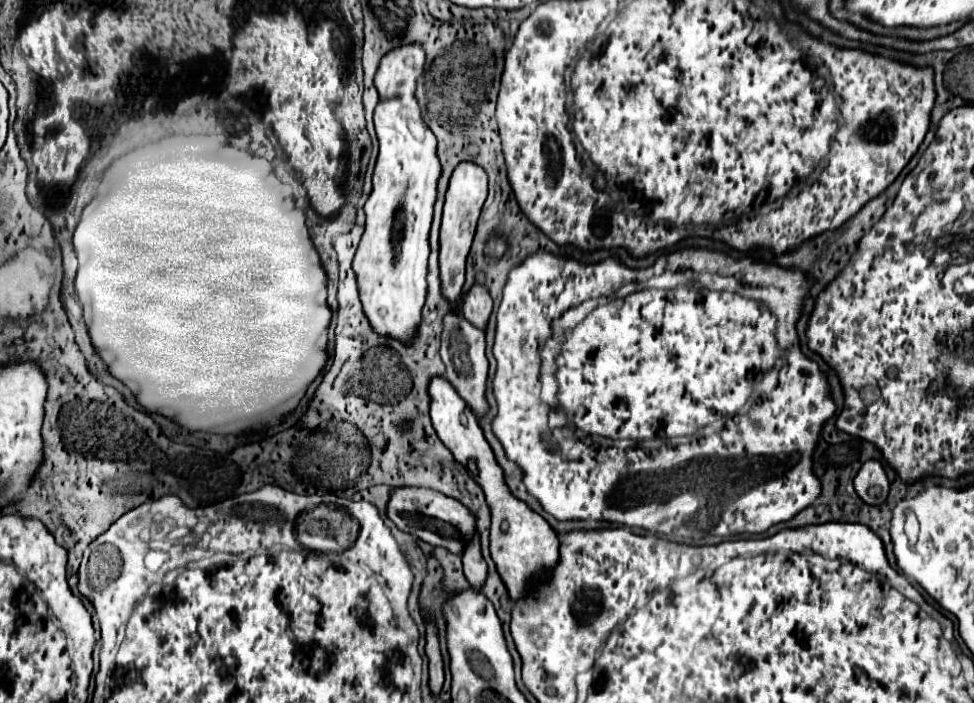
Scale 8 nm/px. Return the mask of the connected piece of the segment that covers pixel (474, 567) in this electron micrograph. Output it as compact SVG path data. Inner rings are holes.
M478 535L468 543L466 551L462 553L462 563L464 563L464 575L470 581L470 585L476 591L482 591L482 587L486 585L486 579L488 579L488 567L486 567L482 553L480 553Z

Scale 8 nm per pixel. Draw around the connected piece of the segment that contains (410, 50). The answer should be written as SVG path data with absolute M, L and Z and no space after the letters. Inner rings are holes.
M406 45L390 51L374 77L380 101L374 109L374 125L380 141L380 153L374 167L374 189L364 205L366 231L354 257L360 299L368 321L376 333L406 341L420 323L420 309L426 297L428 231L432 223L432 205L436 201L436 181L440 163L436 157L436 137L420 115L414 97L416 79L424 71L426 55L420 45ZM396 219L402 223L398 251L390 231Z

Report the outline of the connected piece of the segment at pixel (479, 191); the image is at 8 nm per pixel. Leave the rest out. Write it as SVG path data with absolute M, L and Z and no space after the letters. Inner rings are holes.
M460 163L450 177L450 187L446 193L442 229L440 229L440 265L442 265L442 293L444 297L456 301L460 297L460 289L464 285L464 263L470 251L476 221L480 217L480 209L488 195L488 179L486 171L474 163Z

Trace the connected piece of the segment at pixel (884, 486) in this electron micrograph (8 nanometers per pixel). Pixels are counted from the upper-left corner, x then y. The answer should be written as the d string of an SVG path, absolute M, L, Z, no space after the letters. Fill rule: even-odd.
M870 459L862 465L858 475L854 477L854 489L858 497L868 505L880 505L888 499L890 481L878 459Z

